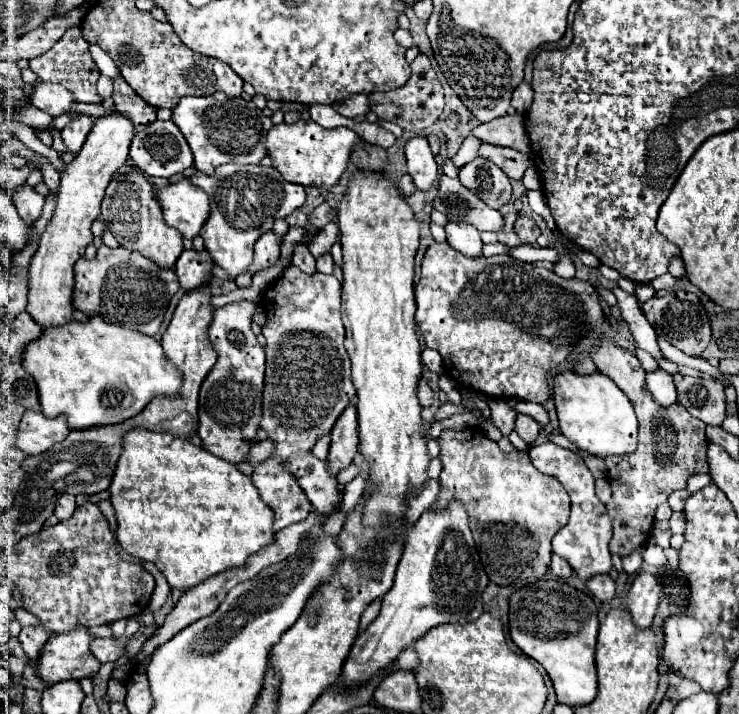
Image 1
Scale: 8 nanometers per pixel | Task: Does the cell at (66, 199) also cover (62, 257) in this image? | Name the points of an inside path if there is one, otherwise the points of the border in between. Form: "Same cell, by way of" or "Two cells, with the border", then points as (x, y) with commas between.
Same cell, by way of (71, 219)

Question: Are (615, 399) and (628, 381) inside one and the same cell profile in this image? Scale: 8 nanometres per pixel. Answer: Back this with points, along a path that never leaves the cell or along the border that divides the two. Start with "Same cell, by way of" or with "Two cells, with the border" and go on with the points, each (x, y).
Two cells, with the border (598, 371), (608, 376), (627, 395), (638, 420), (637, 450), (632, 454), (607, 456), (605, 459)

